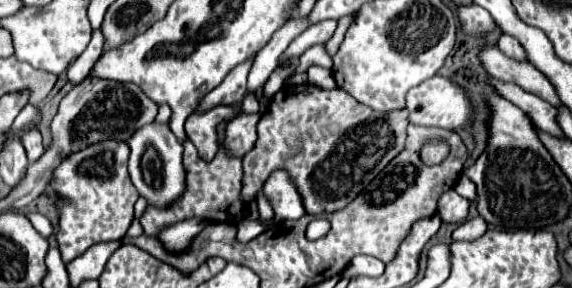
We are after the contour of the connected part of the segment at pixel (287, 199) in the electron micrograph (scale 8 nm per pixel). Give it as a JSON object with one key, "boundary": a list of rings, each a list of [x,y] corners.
{"boundary":[[[275,170],[263,187],[263,193],[272,203],[276,213],[276,221],[286,219],[300,219],[306,209],[302,203],[302,195],[298,193],[296,185],[290,179],[287,171]]]}

